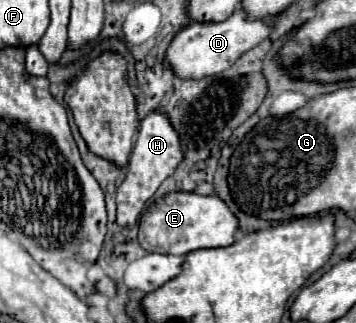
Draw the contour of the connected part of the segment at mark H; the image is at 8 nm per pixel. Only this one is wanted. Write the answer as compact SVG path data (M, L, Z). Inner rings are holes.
M149 112L139 122L137 142L129 158L127 176L117 190L117 224L121 228L133 228L147 204L147 200L157 192L161 182L165 182L183 160L183 148L179 144L179 134L175 132L171 120L163 112Z

